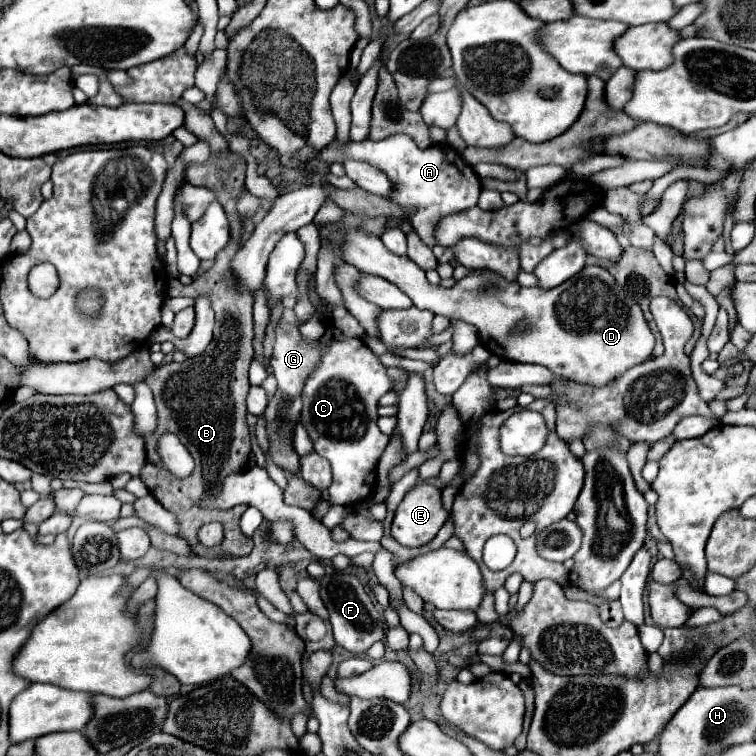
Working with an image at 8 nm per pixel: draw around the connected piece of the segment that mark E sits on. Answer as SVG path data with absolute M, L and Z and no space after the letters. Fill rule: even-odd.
M417 483L395 511L391 535L405 547L421 547L437 535L447 517L441 489L431 483Z

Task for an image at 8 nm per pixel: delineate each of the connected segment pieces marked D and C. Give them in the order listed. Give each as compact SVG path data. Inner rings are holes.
M349 227L347 233L343 235L341 241L341 253L343 259L351 265L355 265L359 271L363 273L371 273L383 279L389 279L391 283L395 283L411 301L417 309L429 309L435 315L445 315L449 319L463 319L471 325L477 327L481 345L487 347L489 351L499 357L499 359L507 359L507 361L517 361L517 363L537 363L547 367L551 373L561 375L565 379L577 381L577 383L589 383L589 385L605 385L611 379L619 377L623 371L643 363L655 345L655 337L641 313L641 307L635 305L629 297L623 295L623 291L619 291L619 285L615 283L615 279L611 277L611 273L603 267L591 265L585 267L583 271L579 271L575 277L567 279L565 283L561 283L559 287L551 289L551 291L543 291L539 287L521 287L515 281L507 281L505 277L501 277L495 271L473 271L467 277L463 277L461 281L457 281L457 285L453 289L445 289L445 287L433 287L427 283L425 273L409 259L409 257L401 257L395 255L391 251L387 251L387 247L381 243L379 237L371 235L369 231L365 231L365 227ZM483 285L497 285L497 293L495 295L485 295L485 293L477 293ZM519 321L527 321L531 331L525 335L525 339L521 339L521 335L511 335L511 329L519 323Z
M329 327L329 331L321 337L321 345L323 345L323 359L321 365L311 373L311 377L305 383L303 389L303 413L301 413L301 423L307 429L315 453L319 453L321 457L325 457L331 463L331 471L333 471L333 483L329 487L329 499L333 505L353 505L353 503L361 503L365 499L369 499L375 491L377 485L377 475L375 475L375 465L377 459L381 457L383 449L389 443L389 437L383 435L377 427L377 401L395 389L395 381L389 377L385 365L379 361L377 355L373 355L373 351L369 347L363 345L361 339L349 339L345 337L343 341L335 339L335 331L333 327ZM367 357L367 377L351 377L351 371L357 371L363 361Z

